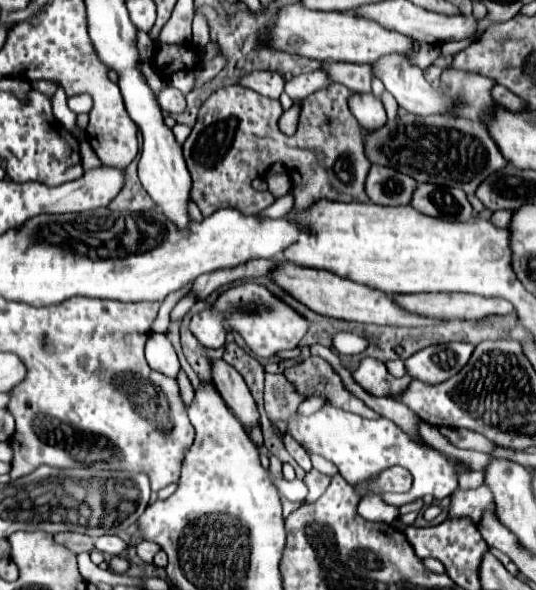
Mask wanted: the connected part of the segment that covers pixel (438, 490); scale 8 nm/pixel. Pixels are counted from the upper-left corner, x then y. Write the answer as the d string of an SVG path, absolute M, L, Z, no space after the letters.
M325 405L311 417L293 415L289 419L289 433L309 451L319 453L321 457L335 463L339 467L339 473L353 487L377 477L381 471L393 465L405 467L413 475L413 487L407 493L380 494L384 502L395 507L401 507L425 495L433 495L433 499L445 499L457 489L457 475L447 455L429 445L419 445L411 441L393 421L385 417L371 421L371 419L363 419L359 415L347 413L339 407Z

